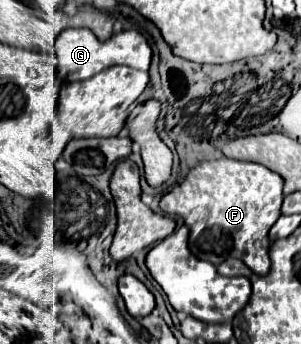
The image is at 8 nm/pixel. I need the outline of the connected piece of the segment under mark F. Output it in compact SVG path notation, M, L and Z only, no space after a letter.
M219 158L213 162L201 162L189 170L185 180L177 184L171 192L161 198L161 210L167 214L177 214L185 220L189 228L189 248L197 258L209 260L219 266L227 258L243 260L253 272L267 274L271 268L269 260L269 230L281 216L283 202L283 182L279 174L255 162L239 162L231 158Z

